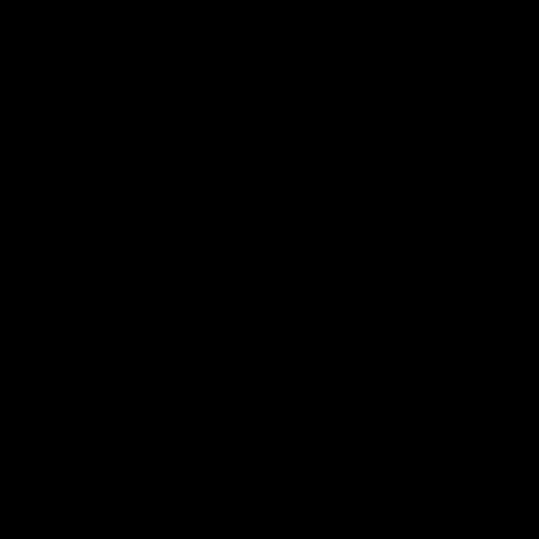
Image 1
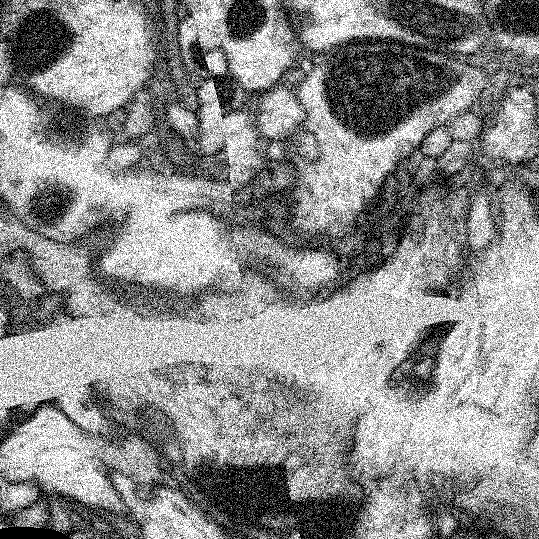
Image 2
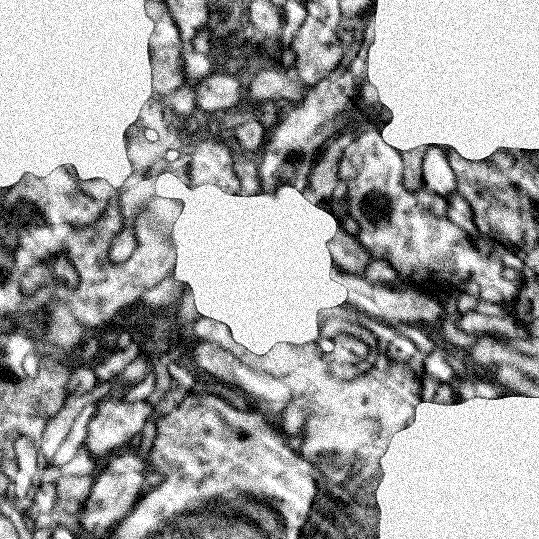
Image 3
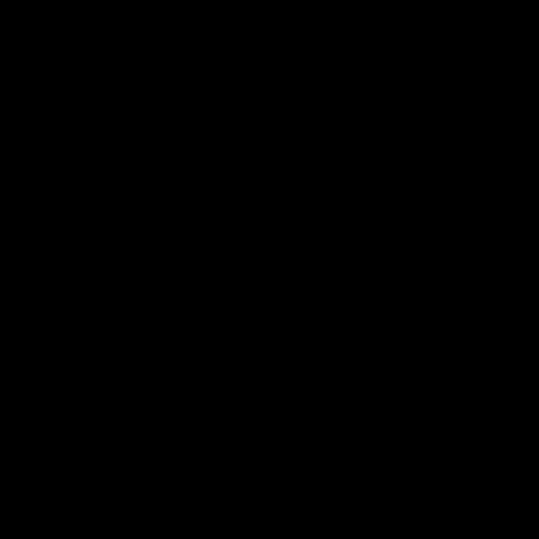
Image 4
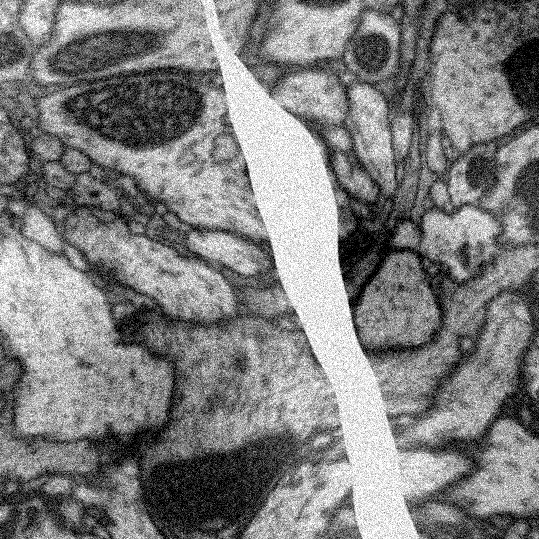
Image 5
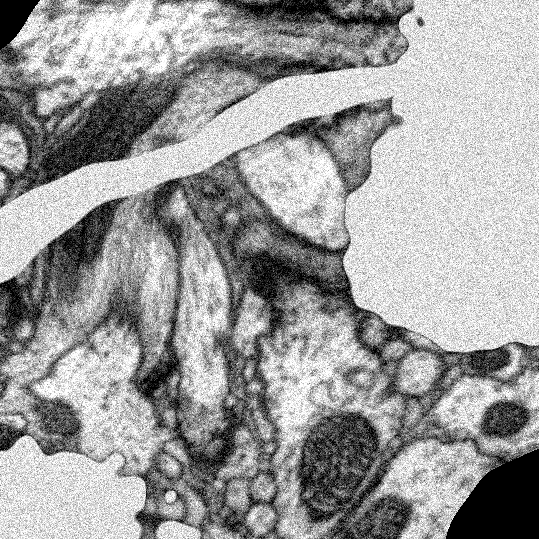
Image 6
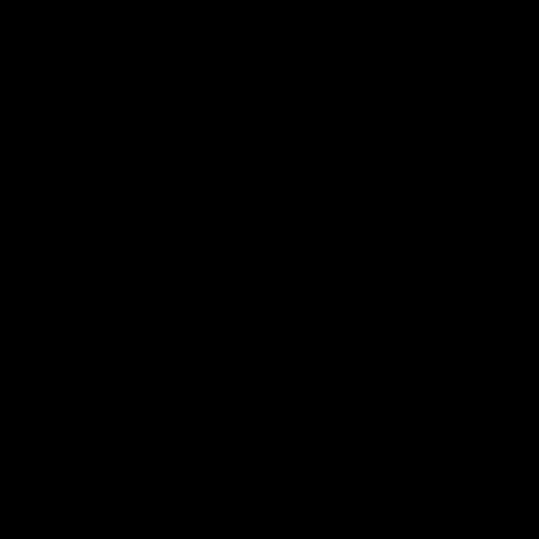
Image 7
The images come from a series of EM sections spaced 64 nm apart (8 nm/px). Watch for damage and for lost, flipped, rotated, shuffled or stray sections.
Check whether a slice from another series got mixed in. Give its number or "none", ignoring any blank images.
3

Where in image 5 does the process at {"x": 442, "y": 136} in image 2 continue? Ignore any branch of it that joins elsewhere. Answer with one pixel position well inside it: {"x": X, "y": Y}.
{"x": 75, "y": 160}

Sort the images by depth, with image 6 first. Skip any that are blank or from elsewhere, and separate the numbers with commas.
6, 5, 2

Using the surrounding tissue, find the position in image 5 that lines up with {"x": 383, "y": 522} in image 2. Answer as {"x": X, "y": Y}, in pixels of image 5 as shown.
{"x": 124, "y": 492}

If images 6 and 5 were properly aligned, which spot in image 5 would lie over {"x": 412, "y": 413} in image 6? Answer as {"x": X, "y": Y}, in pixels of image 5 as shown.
{"x": 268, "y": 72}

